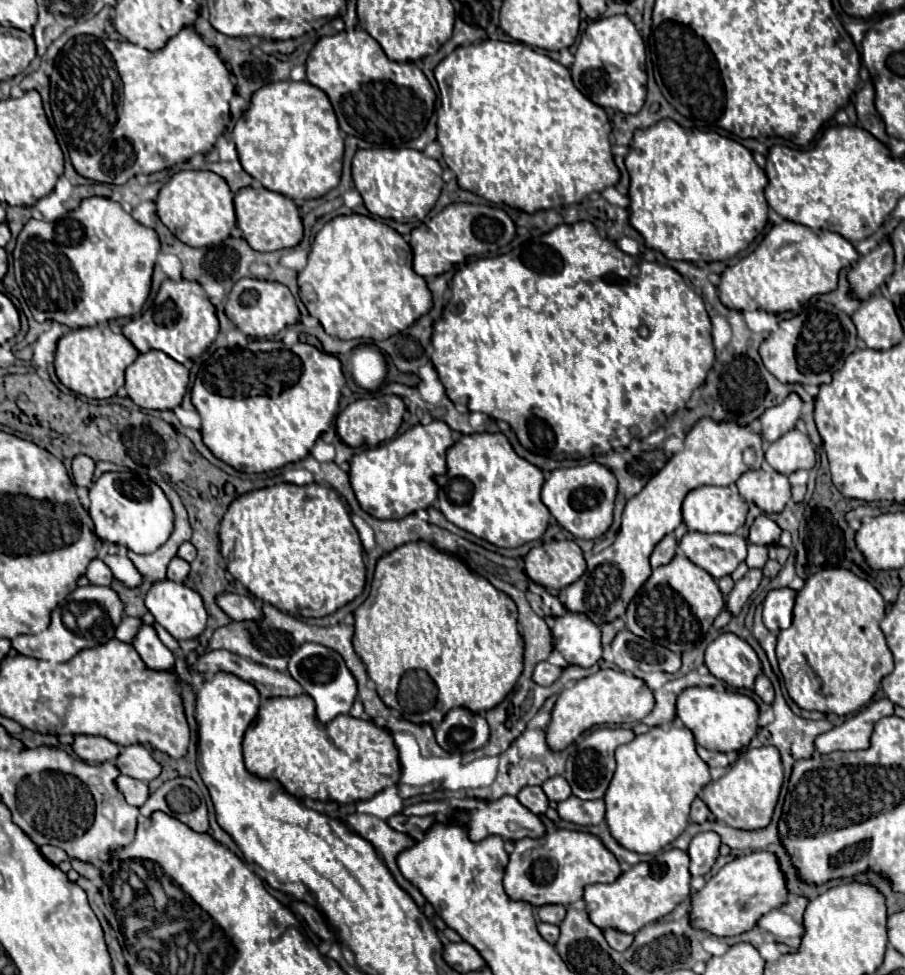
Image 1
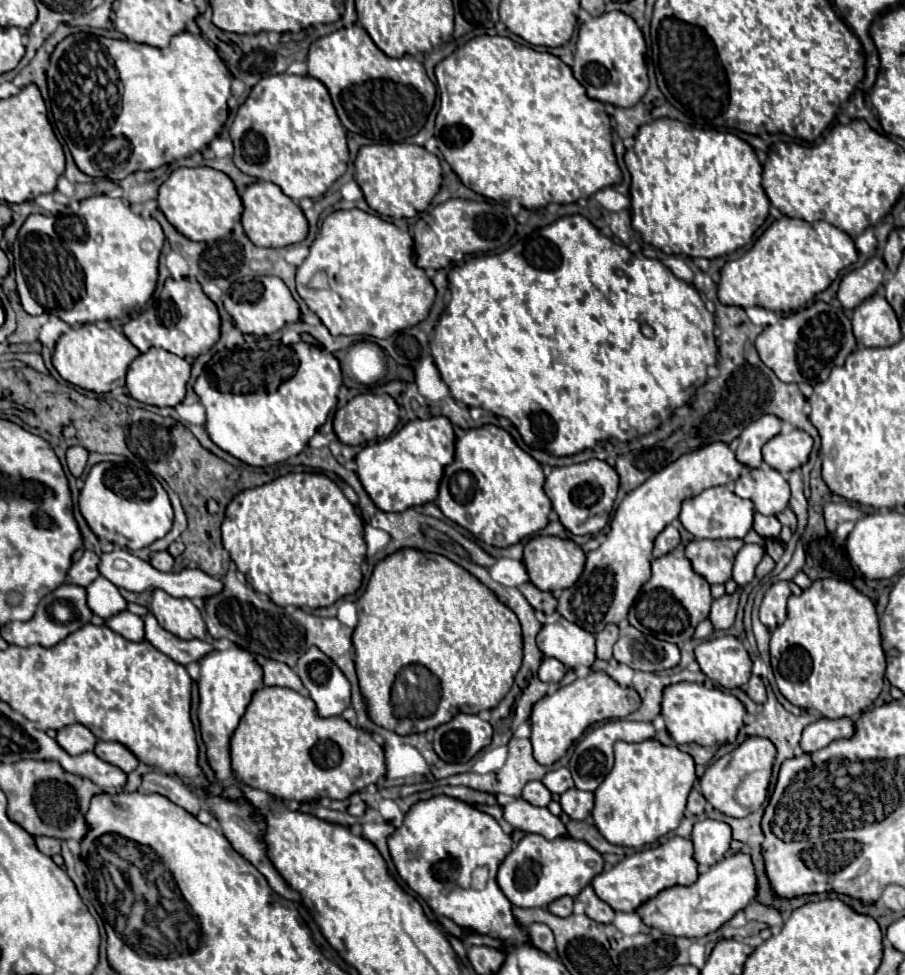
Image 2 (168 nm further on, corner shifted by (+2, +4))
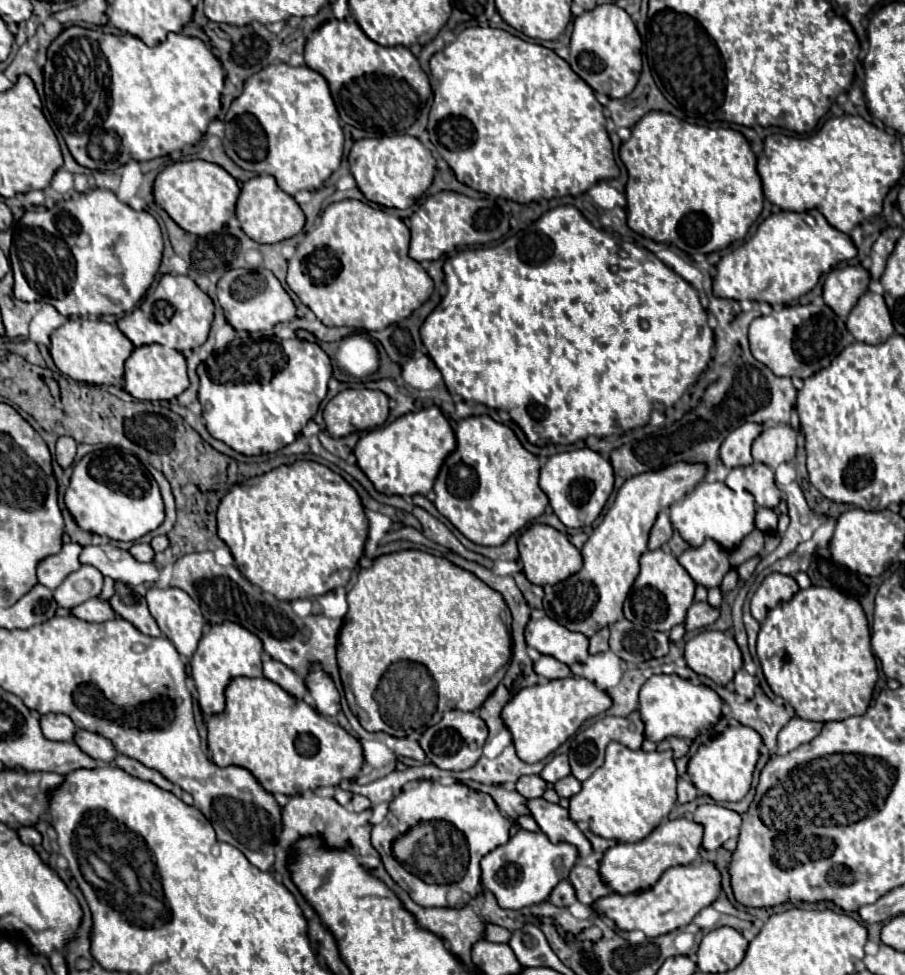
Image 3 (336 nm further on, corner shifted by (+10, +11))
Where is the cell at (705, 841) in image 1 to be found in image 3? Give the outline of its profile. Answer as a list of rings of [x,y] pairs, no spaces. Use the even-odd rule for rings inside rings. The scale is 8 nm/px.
[[[718,804],[698,806],[696,812],[692,814],[692,820],[704,826],[704,838],[702,838],[704,850],[718,850],[728,838],[738,836],[738,826],[742,824],[740,814],[726,810]]]

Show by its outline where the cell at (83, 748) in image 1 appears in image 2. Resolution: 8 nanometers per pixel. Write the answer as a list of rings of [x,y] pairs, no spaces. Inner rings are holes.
[[[80,723],[58,729],[56,731],[56,741],[70,755],[80,755],[80,753],[92,751],[94,745],[96,745],[96,737],[90,733],[90,729],[86,729]]]

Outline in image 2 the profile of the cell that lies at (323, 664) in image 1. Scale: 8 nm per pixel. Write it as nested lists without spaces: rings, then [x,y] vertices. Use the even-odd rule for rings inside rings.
[[[318,647],[308,649],[296,663],[296,673],[322,717],[338,717],[350,707],[350,683]]]

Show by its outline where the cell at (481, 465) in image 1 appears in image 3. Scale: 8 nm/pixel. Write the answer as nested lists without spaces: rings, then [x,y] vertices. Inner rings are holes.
[[[470,416],[460,420],[456,428],[456,442],[456,450],[444,460],[434,482],[434,506],[474,544],[500,546],[528,522],[538,518],[548,504],[546,494],[538,486],[538,458],[520,444],[508,426],[494,422],[490,416]]]

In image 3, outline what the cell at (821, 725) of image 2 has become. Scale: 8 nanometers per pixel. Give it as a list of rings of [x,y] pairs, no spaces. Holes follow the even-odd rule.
[[[792,718],[784,728],[782,734],[778,734],[778,754],[788,754],[796,750],[800,744],[810,742],[816,738],[822,730],[822,722],[812,722],[804,718]]]

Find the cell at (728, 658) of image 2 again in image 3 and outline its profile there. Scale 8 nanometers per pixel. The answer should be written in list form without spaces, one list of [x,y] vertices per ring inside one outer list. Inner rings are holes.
[[[704,630],[686,642],[684,658],[688,666],[716,684],[726,686],[742,668],[742,652],[734,638],[720,630]]]

